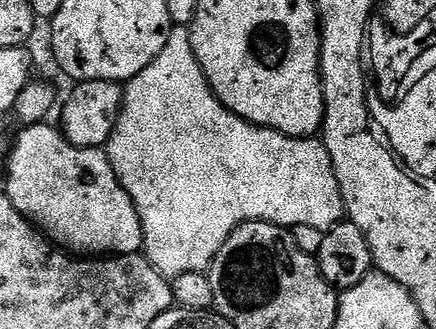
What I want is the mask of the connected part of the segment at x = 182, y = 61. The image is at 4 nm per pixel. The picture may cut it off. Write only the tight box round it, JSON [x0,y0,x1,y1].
[106,26,346,278]

